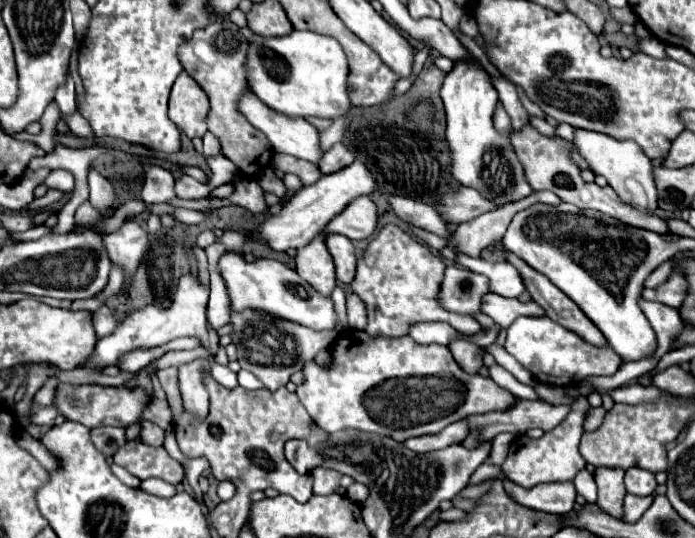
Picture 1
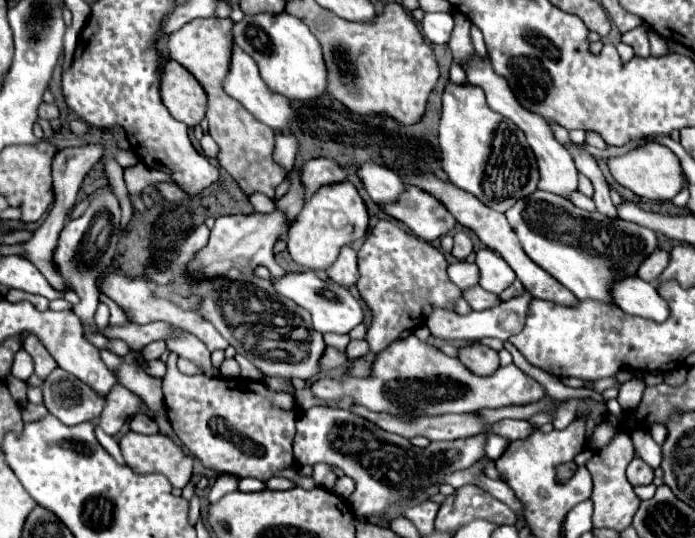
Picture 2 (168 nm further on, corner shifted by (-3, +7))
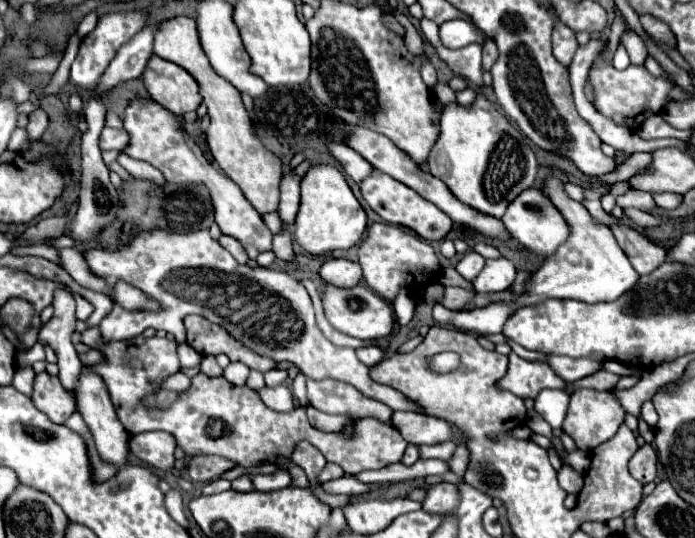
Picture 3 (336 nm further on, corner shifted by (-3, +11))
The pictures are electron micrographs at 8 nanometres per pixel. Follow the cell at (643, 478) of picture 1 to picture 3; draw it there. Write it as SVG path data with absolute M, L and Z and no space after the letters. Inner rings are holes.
M644 444L638 448L638 452L630 458L630 474L642 482L642 484L648 484L648 482L654 482L656 478L656 452L650 444Z

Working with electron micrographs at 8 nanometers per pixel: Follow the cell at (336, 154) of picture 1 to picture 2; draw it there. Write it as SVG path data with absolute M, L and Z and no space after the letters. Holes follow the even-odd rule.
M324 156L308 160L302 168L302 182L310 194L314 194L322 186L322 182L330 184L336 180L346 180L346 176L348 172L342 164L338 164L332 158L324 158Z

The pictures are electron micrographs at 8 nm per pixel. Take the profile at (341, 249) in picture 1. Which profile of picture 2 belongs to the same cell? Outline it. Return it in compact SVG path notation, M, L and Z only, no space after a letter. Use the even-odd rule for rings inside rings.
M344 246L340 250L340 256L336 262L326 270L330 280L342 284L342 286L352 286L358 280L358 266L356 266L356 252L350 246Z

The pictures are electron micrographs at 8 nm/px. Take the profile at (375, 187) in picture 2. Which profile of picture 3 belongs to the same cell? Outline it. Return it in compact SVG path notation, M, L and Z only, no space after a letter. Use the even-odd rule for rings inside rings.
M332 142L332 144L328 144L328 152L342 164L344 172L354 182L362 182L366 176L372 174L372 164L368 164L358 152L354 152L352 148L348 148L346 144Z

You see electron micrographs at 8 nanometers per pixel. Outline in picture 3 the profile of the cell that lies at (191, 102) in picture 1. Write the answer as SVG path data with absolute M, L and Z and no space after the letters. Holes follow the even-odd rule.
M152 56L142 72L142 82L150 98L162 104L172 114L186 114L196 110L202 102L196 80L180 66Z

